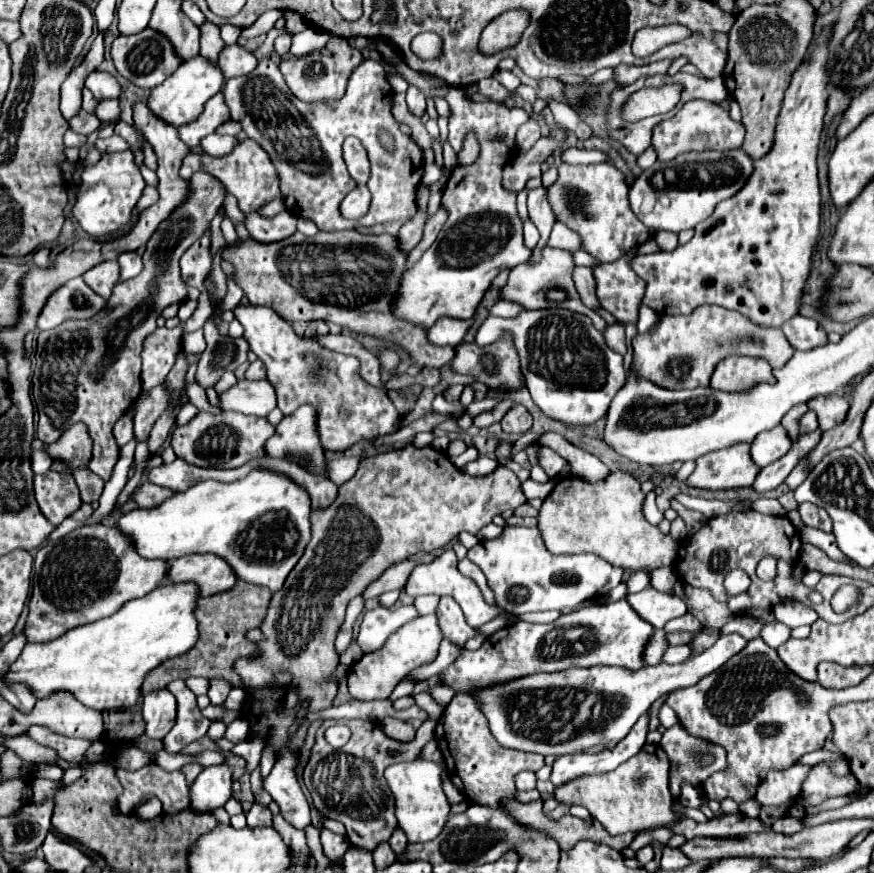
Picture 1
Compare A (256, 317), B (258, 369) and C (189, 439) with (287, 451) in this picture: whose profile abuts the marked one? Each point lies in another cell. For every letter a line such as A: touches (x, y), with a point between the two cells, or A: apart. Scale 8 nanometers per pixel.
A: touches (315, 424)
B: apart
C: touches (267, 439)

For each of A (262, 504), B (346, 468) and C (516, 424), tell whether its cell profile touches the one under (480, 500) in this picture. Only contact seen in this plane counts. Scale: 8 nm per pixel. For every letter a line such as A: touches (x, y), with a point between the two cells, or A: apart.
A: touches (300, 556)
B: touches (354, 473)
C: apart

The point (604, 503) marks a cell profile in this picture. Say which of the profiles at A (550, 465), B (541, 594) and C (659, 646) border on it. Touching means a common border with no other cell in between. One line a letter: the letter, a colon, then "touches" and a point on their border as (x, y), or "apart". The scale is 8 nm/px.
A: touches (564, 478)
B: touches (576, 553)
C: apart

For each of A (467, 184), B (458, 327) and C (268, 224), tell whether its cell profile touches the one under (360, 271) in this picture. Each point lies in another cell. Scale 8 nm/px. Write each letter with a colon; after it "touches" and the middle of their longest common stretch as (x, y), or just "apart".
A: touches (397, 317)
B: touches (437, 345)
C: touches (272, 241)

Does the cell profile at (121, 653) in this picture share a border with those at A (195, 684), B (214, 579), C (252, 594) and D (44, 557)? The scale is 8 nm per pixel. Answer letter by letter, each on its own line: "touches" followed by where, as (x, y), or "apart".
A: apart
B: touches (185, 582)
C: touches (179, 653)
D: touches (99, 619)

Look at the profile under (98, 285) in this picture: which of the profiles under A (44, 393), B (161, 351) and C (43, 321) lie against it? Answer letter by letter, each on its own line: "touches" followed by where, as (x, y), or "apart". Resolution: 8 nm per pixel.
A: touches (112, 291)
B: apart
C: touches (92, 289)

